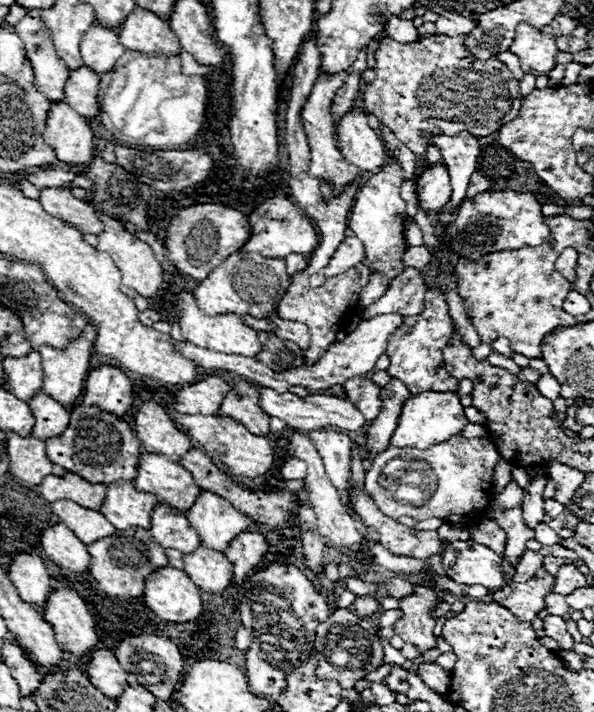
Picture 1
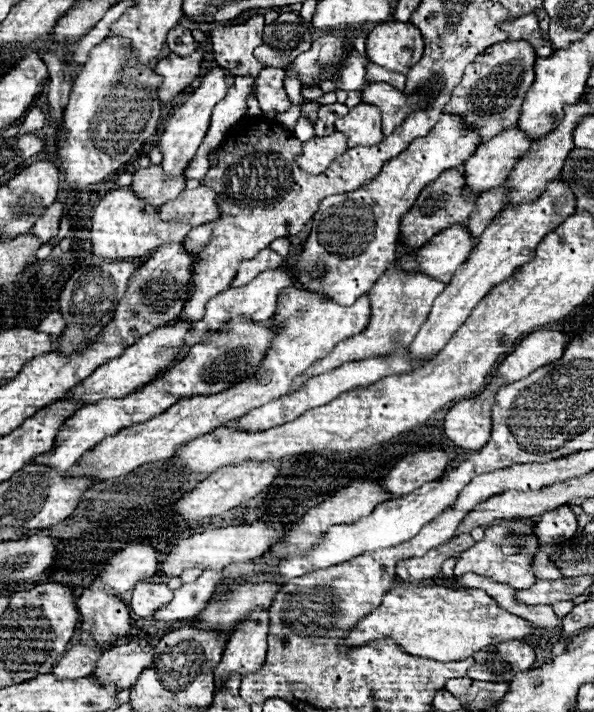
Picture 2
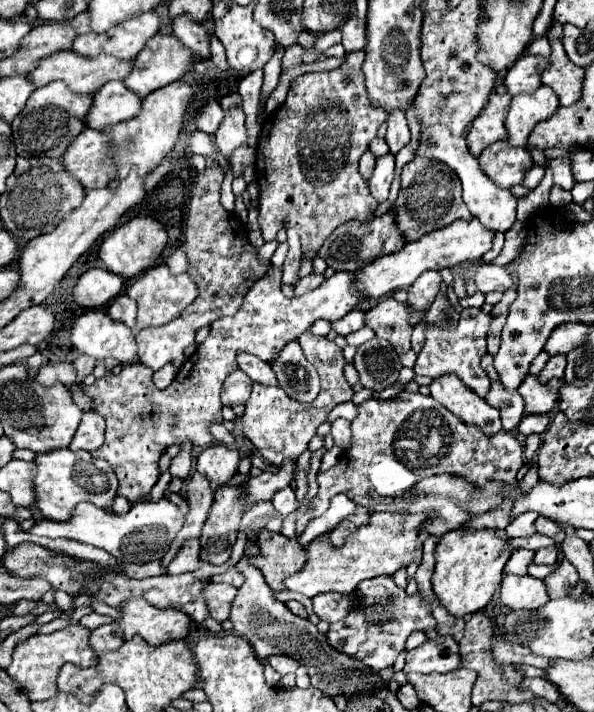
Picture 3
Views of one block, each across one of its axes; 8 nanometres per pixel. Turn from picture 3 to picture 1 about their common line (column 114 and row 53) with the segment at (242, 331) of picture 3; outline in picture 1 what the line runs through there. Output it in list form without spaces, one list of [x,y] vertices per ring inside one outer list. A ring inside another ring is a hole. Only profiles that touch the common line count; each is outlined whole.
[[[434,34],[434,38],[418,38],[410,44],[394,42],[392,38],[382,38],[380,48],[374,52],[376,78],[364,86],[362,98],[364,108],[372,112],[384,126],[388,126],[396,138],[406,144],[416,156],[422,156],[434,134],[458,134],[462,130],[474,136],[488,136],[500,130],[520,112],[520,88],[514,74],[496,56],[488,60],[478,60],[466,52],[464,36],[444,36]]]

